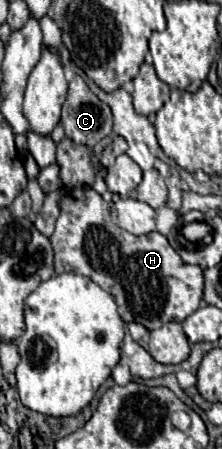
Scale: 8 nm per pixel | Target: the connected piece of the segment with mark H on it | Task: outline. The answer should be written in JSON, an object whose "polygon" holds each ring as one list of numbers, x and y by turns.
{"polygon":[[60,188,60,216,50,236,54,248,54,272,74,272,92,278,118,304,124,322,138,322,148,330,174,320,182,322,202,302,202,268,182,262,160,232,134,236,112,224,110,206,94,188]]}

